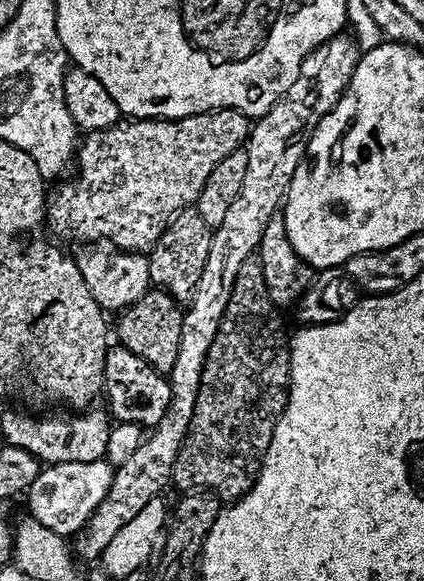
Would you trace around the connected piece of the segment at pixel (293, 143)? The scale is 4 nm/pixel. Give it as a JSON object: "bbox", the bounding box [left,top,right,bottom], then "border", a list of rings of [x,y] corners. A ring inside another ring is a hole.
{"bbox":[74,32,361,563],"border":[[[344,32],[335,34],[312,51],[311,61],[305,65],[302,77],[267,112],[251,123],[246,143],[246,177],[243,178],[242,188],[238,196],[234,196],[234,204],[230,204],[222,224],[215,226],[212,231],[206,268],[202,268],[198,288],[184,310],[178,360],[174,362],[172,373],[167,375],[170,384],[170,408],[166,408],[166,416],[162,416],[162,420],[151,429],[134,452],[134,456],[115,467],[110,492],[106,492],[102,504],[98,504],[90,520],[74,535],[74,554],[81,563],[95,563],[100,559],[106,552],[106,544],[114,540],[114,535],[125,524],[130,524],[130,520],[134,520],[134,516],[138,516],[138,512],[142,512],[142,508],[150,504],[150,500],[161,497],[160,489],[169,485],[176,453],[182,448],[184,437],[190,428],[190,420],[194,416],[200,373],[206,364],[208,349],[210,344],[214,344],[214,336],[218,336],[226,304],[230,304],[230,292],[234,292],[234,276],[238,276],[242,260],[253,257],[259,251],[262,232],[266,232],[266,224],[270,224],[270,220],[277,217],[294,172],[308,151],[308,141],[316,131],[317,124],[332,111],[343,96],[357,64],[360,63],[360,56],[361,51],[356,45],[355,37]]]}

